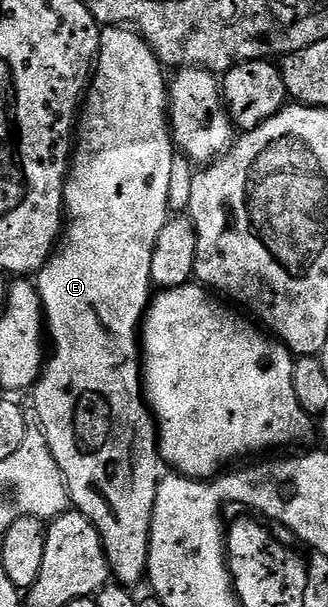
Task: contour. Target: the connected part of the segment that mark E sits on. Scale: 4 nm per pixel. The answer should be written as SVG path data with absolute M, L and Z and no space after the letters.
M102 28L102 37L98 47L98 58L94 65L92 79L84 97L84 107L76 124L76 143L72 148L72 159L68 169L66 194L64 197L64 231L50 259L36 273L38 297L42 300L42 315L48 340L54 343L54 353L45 357L42 374L32 389L33 407L40 414L40 422L44 434L48 438L48 446L52 450L52 458L56 458L56 466L66 479L70 491L70 503L81 512L102 539L106 557L110 563L113 579L123 586L133 586L147 579L148 554L150 553L150 527L152 514L156 506L158 481L163 479L164 472L160 467L158 454L158 425L154 423L154 415L150 412L144 395L142 379L142 358L140 355L140 329L150 307L152 299L152 254L156 250L156 242L160 238L160 230L164 230L166 221L171 215L168 198L168 182L172 182L172 162L176 155L176 145L172 139L170 117L168 115L168 76L164 66L156 58L156 54L148 46L144 37L138 35L133 28Z

